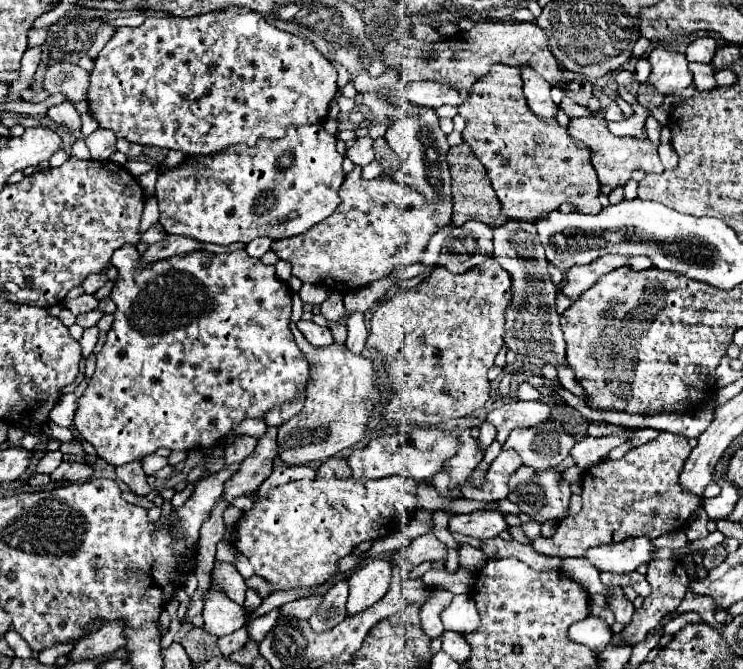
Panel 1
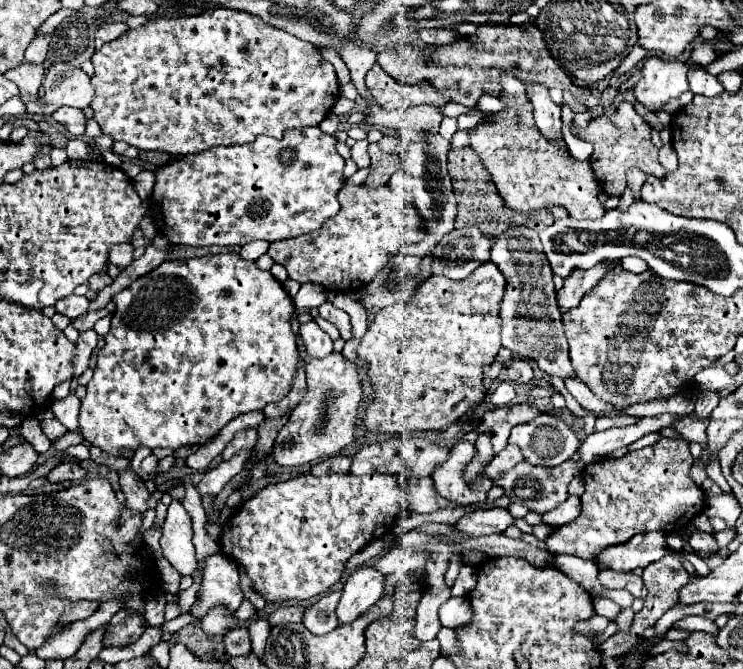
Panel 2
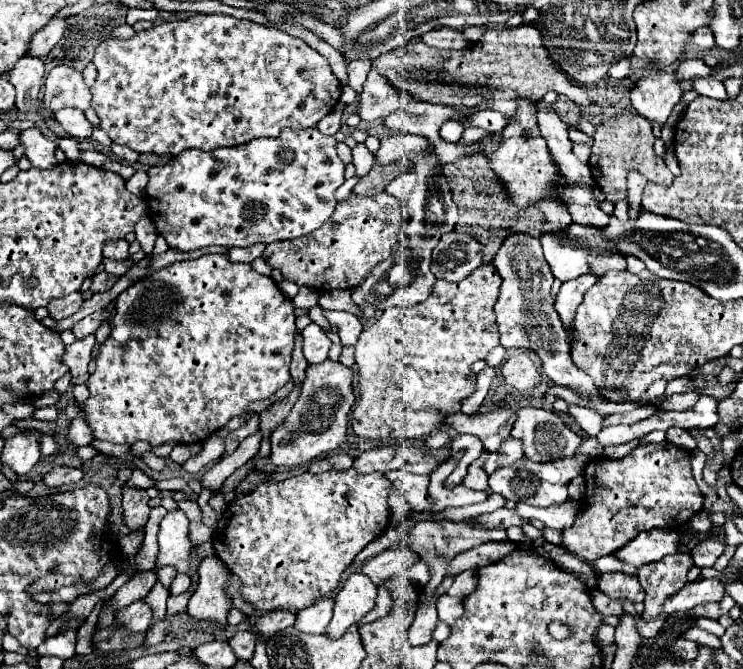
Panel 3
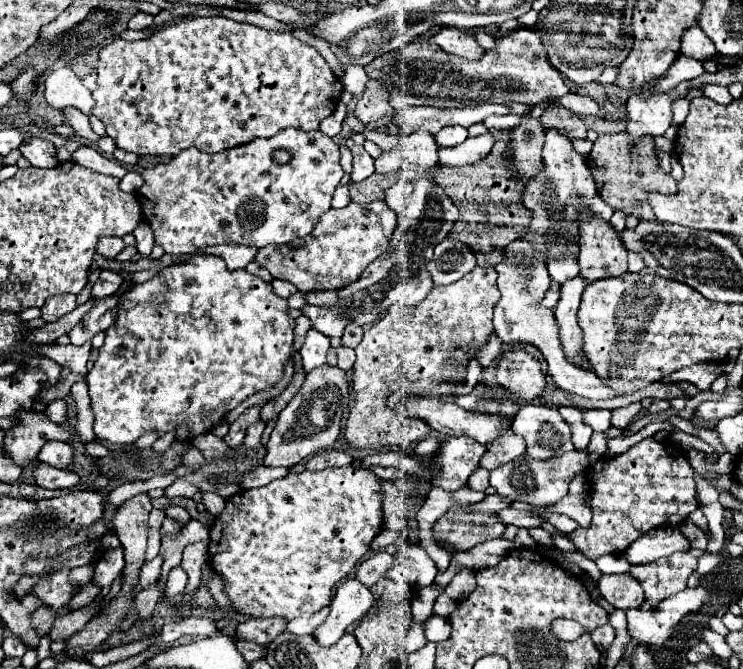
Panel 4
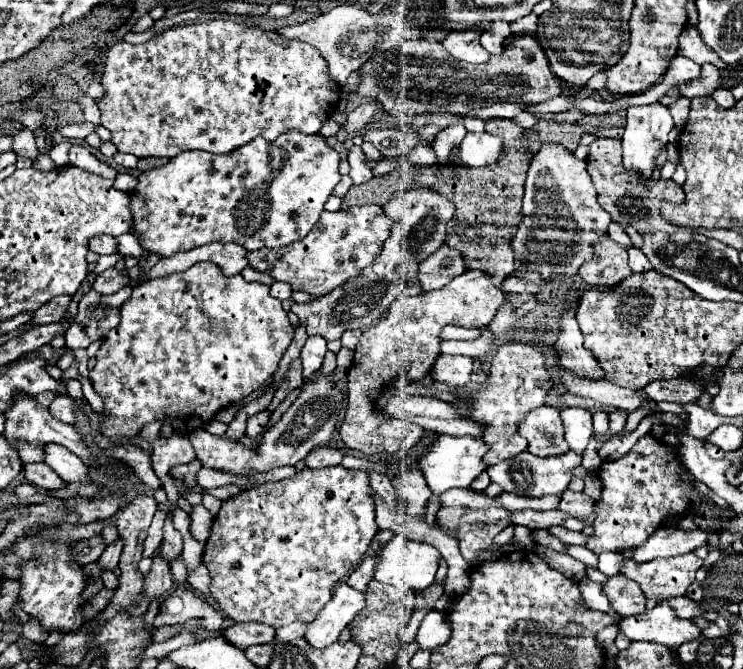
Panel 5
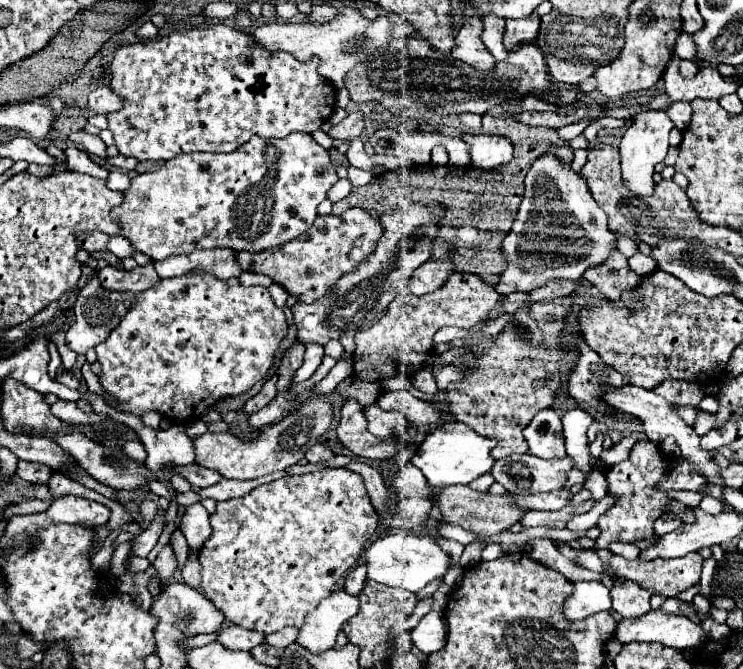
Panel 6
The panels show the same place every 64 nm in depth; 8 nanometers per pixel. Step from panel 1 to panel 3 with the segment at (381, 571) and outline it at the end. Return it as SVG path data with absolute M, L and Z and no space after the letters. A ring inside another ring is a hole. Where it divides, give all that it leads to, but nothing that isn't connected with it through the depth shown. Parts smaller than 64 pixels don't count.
M354 572L334 598L334 618L326 634L338 638L348 626L360 622L360 618L374 608L376 592L378 586L372 584L368 576L364 576L362 572Z

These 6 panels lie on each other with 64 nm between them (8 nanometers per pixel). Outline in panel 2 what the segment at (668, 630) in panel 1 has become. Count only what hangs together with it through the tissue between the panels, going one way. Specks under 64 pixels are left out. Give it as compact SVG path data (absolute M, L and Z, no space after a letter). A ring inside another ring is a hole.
M691 615L677 621L676 623L674 623L672 628L687 631L704 631L714 634L715 636L720 631L719 627L715 624L715 622L702 616L696 615Z

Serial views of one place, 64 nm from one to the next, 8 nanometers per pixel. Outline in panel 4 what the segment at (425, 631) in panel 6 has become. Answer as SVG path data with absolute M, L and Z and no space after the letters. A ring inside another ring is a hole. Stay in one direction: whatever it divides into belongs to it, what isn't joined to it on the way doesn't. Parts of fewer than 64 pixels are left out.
M434 614L434 618L426 624L426 638L430 642L440 642L440 640L446 640L450 636L450 628L448 628L448 620L446 618L440 618Z

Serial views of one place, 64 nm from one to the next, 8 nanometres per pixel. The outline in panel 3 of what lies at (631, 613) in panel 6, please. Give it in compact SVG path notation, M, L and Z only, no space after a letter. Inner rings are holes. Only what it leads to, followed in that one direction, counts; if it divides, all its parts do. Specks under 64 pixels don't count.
M622 572L598 574L598 588L612 600L618 598L628 598L632 602L644 600L644 590L634 574L622 574Z

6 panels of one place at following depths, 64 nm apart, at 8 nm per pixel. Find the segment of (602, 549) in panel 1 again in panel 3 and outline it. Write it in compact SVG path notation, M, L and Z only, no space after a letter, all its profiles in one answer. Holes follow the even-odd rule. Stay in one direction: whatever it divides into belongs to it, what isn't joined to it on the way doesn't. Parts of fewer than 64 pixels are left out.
M656 528L650 532L640 532L624 548L616 550L614 558L634 568L642 568L644 564L656 562L668 554L676 554L678 542L680 542L680 536L674 530Z

